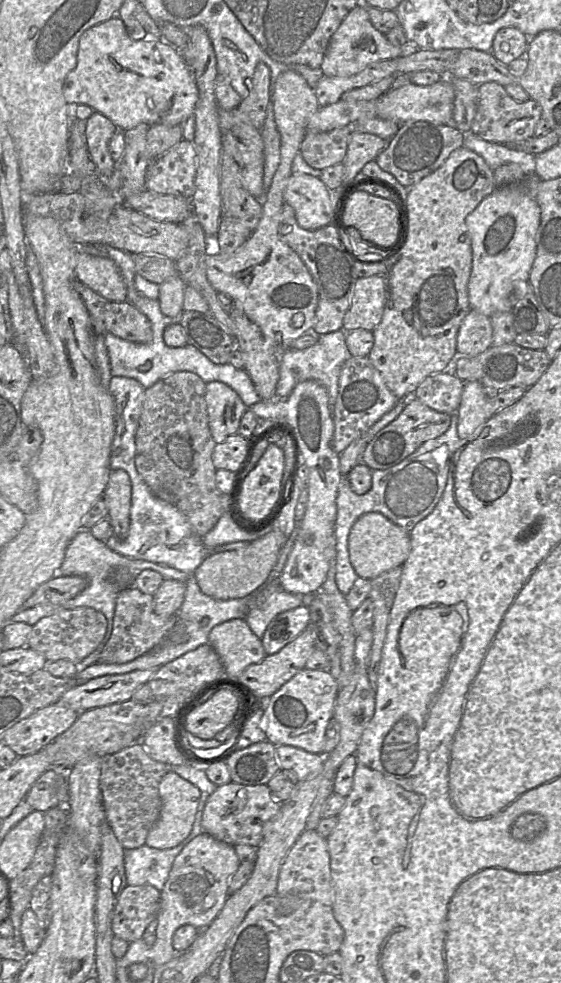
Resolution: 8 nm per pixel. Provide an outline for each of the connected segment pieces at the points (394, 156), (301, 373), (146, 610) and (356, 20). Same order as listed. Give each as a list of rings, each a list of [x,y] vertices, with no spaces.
[[[424,121],[402,123],[375,161],[401,185],[410,188],[438,169],[454,150],[463,147],[464,137],[465,134],[453,125],[433,125]]]
[[[337,330],[318,335],[317,342],[303,350],[288,349],[279,356],[279,380],[276,385],[276,396],[288,397],[295,385],[305,380],[315,380],[320,383],[327,392],[330,414],[333,419],[333,411],[338,395],[338,380],[343,364],[351,357],[346,346],[345,330]]]
[[[134,586],[120,591],[115,606],[111,637],[97,663],[123,664],[130,662],[156,646],[177,622],[177,614],[161,617],[154,611],[153,595],[145,594]]]
[[[356,5],[332,35],[320,68],[324,76],[349,77],[372,63],[397,58],[407,49],[410,49],[410,46],[407,48],[393,46],[384,34],[374,28],[366,9]]]

